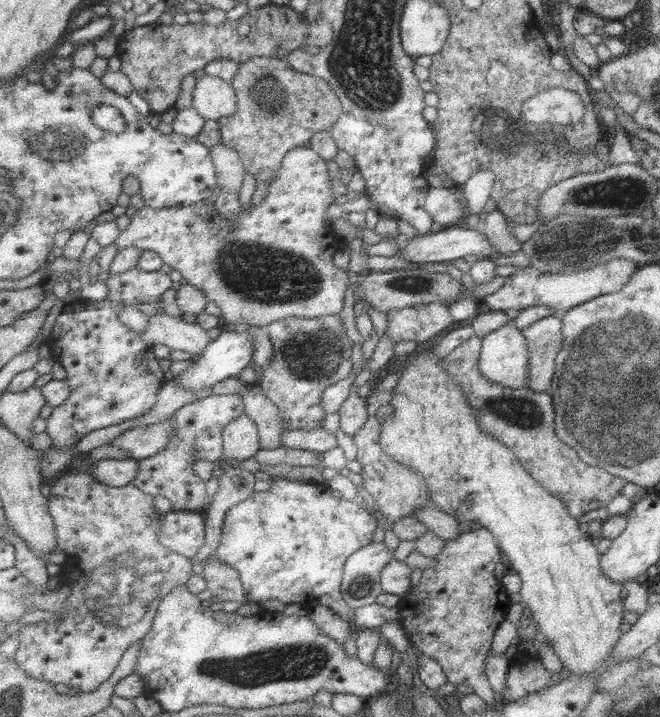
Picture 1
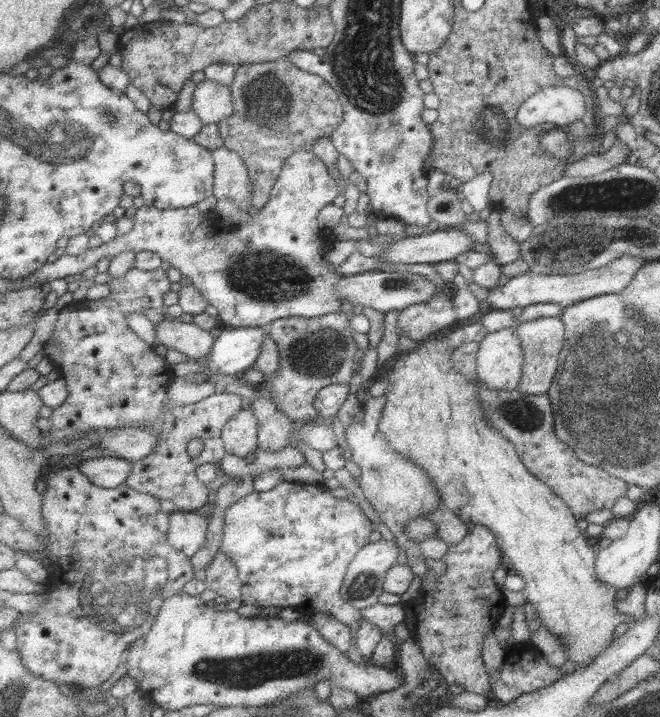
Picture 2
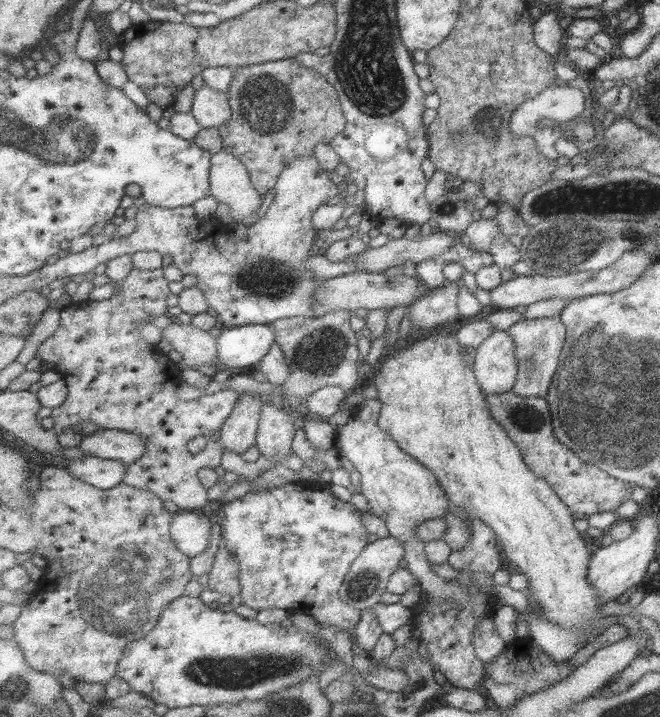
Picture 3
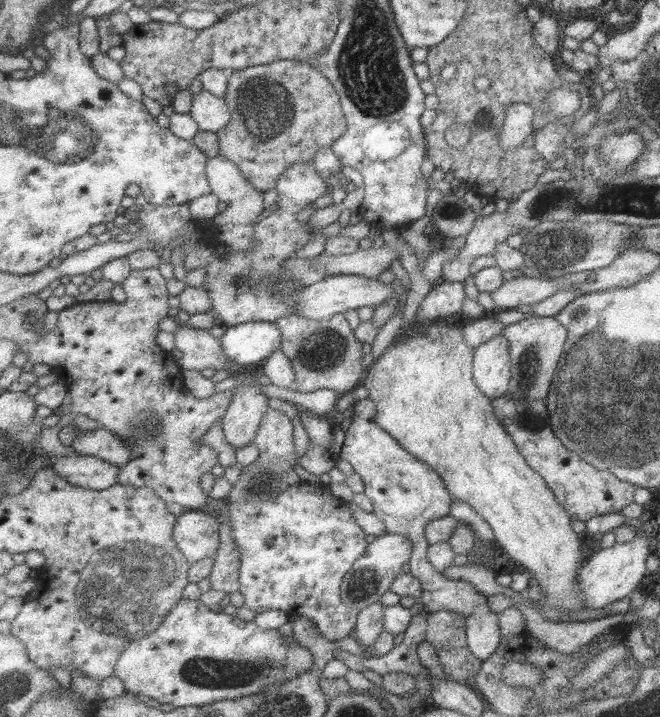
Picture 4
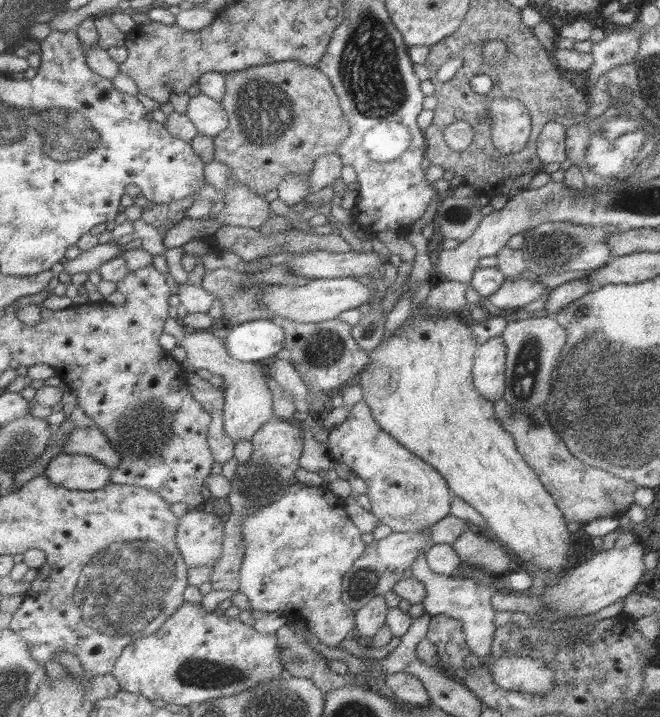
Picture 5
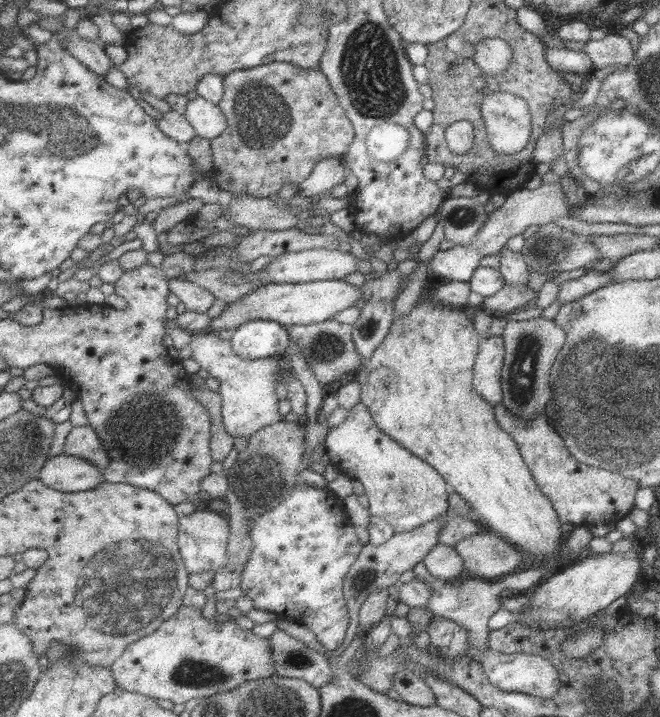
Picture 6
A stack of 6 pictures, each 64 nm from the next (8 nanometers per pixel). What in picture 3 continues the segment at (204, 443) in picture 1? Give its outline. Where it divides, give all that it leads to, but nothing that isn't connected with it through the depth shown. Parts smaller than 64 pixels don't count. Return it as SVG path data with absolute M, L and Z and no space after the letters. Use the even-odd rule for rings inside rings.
M134 268L129 277L119 283L121 286L114 290L110 299L101 302L86 300L64 307L58 329L38 346L35 357L43 365L55 370L68 384L67 401L53 411L56 420L55 434L61 434L69 426L78 431L80 422L84 420L93 422L98 428L140 434L146 444L145 452L139 460L128 465L124 483L156 492L164 501L172 500L185 511L199 511L209 504L210 498L208 489L201 484L197 474L201 472L201 468L222 466L224 445L221 440L212 440L212 436L222 430L224 422L236 408L241 396L235 390L224 389L197 400L179 400L177 391L183 379L179 363L173 362L157 343L149 342L139 334L139 325L151 323L154 316L167 314L167 298L171 294L169 283L163 269L147 271ZM201 435L207 436L207 445L202 451L191 454L189 442L195 436Z

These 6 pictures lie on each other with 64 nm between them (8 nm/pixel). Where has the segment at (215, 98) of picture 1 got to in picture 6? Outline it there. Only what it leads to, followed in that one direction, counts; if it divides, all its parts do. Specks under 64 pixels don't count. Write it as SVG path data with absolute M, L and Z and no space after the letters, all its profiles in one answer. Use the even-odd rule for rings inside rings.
M202 96L190 100L187 112L184 115L195 127L196 136L211 141L219 138L228 127L228 118L223 109Z

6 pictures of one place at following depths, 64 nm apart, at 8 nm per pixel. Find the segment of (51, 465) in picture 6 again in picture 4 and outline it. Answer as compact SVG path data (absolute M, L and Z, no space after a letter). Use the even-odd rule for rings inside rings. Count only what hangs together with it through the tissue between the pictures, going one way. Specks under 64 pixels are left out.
M77 453L73 456L55 457L51 463L56 473L73 486L105 490L119 483L117 475L121 465L105 462L96 456Z

